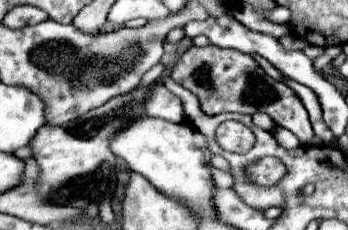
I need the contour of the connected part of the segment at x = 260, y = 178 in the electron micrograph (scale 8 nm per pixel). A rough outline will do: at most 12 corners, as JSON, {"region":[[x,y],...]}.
{"region":[[272,157],[248,169],[258,185],[274,185],[286,175],[282,161]]}

